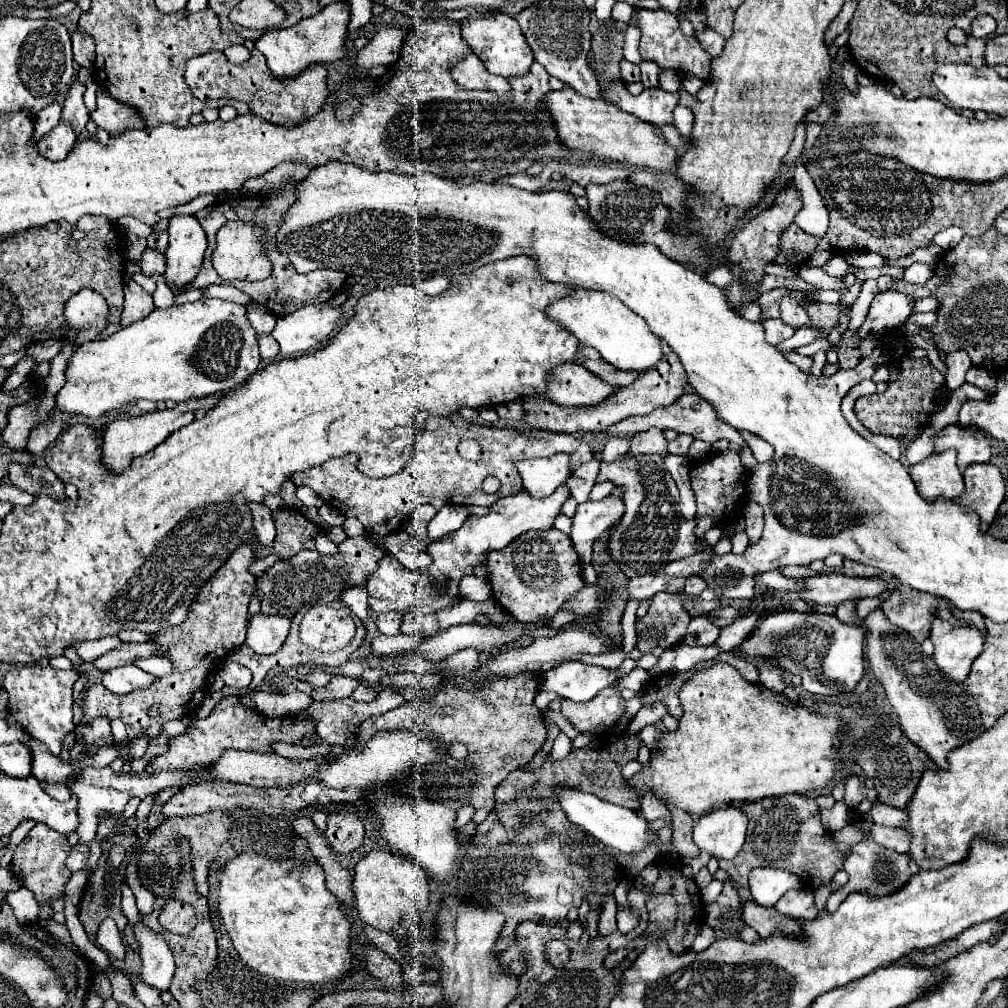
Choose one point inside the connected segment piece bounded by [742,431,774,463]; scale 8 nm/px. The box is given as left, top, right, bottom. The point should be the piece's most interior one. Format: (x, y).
(762, 450)

